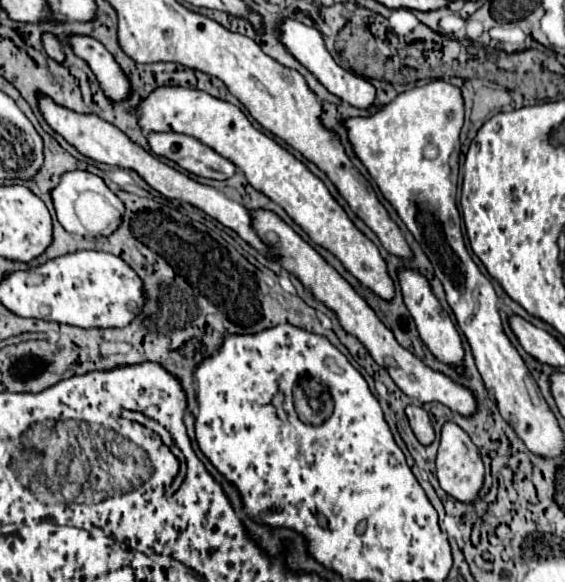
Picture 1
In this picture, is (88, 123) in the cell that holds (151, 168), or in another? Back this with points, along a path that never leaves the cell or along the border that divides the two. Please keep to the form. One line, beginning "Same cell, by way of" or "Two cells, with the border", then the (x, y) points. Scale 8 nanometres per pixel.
Same cell, by way of (121, 147)

